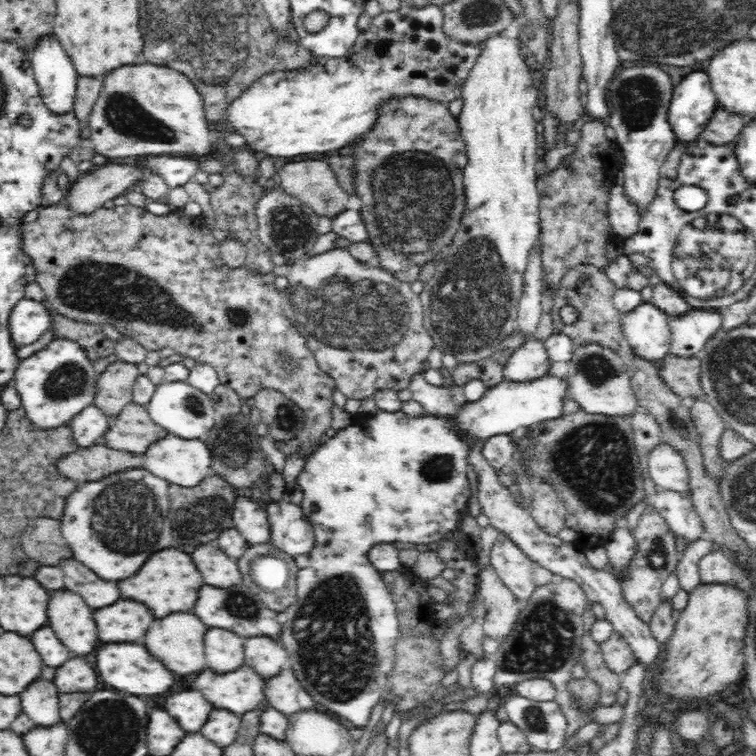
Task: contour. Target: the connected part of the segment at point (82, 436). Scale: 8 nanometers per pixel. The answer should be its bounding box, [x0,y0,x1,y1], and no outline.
[68,405,111,449]

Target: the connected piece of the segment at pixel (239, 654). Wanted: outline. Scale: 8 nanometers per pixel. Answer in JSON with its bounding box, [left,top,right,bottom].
[206,628,245,674]

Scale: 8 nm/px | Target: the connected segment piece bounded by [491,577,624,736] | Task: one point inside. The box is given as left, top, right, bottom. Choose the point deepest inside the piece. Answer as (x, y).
(546, 642)

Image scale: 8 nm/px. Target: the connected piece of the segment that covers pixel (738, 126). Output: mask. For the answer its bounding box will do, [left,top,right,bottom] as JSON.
[701,109,745,146]

